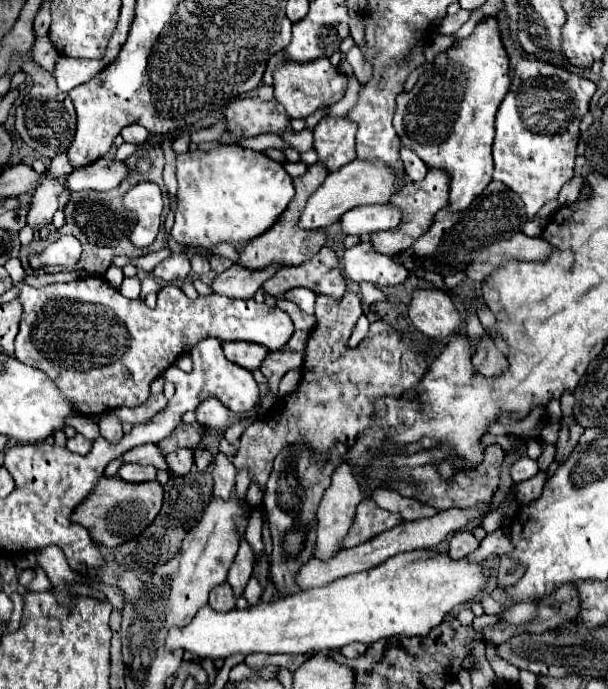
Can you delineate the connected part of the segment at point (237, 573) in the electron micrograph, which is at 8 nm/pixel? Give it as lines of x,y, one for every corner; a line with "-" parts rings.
242,538
238,554
228,570
228,580
226,580
234,588
236,596
244,592
244,586
246,586
248,578
252,576
252,568
254,568
254,552
252,552
250,544
246,542
246,538

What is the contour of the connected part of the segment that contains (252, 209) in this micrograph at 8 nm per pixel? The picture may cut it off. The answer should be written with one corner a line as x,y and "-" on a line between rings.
190,143
189,150
194,152
176,156
178,210
172,238
178,244
204,248
220,242
244,244
268,230
294,198
290,174
280,162
266,158
262,152
224,144
210,152
196,149
196,144

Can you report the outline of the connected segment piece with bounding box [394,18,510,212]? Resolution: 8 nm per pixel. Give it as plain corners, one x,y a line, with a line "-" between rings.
484,18
484,20
474,28
474,32
472,32
468,38
456,40
446,52
438,54
436,60
434,60
434,64
432,64
432,68
428,68
426,72
420,74
416,86
414,86
410,92
398,94
398,102
396,102
398,106
396,106
396,114
394,114
394,130
396,130
396,134
398,134
400,142
402,142
402,146
414,150
414,152
420,156
420,160
424,160
424,164
426,164
428,168
440,168
440,170
448,172
448,176
450,176
450,202
448,202
448,210
450,210
450,212
462,212
462,210
466,210
466,208
470,206
470,202
472,202
478,194
482,194
482,190
484,190
484,188
490,184
490,180
492,180
492,168
494,168
494,166
492,166
494,116
496,116
496,110
498,110
502,98
504,98
506,92
508,92
508,86
510,86
510,78
508,78
508,56
506,56
506,50
504,50
504,46
502,46
502,40
500,40
498,24
496,24
494,18

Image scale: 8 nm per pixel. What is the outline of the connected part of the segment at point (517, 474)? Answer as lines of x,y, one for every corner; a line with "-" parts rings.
520,456
512,468
510,468
510,476
514,480
514,484
518,482
524,482
524,480
530,480
532,476
538,474
538,462
532,460
530,456

